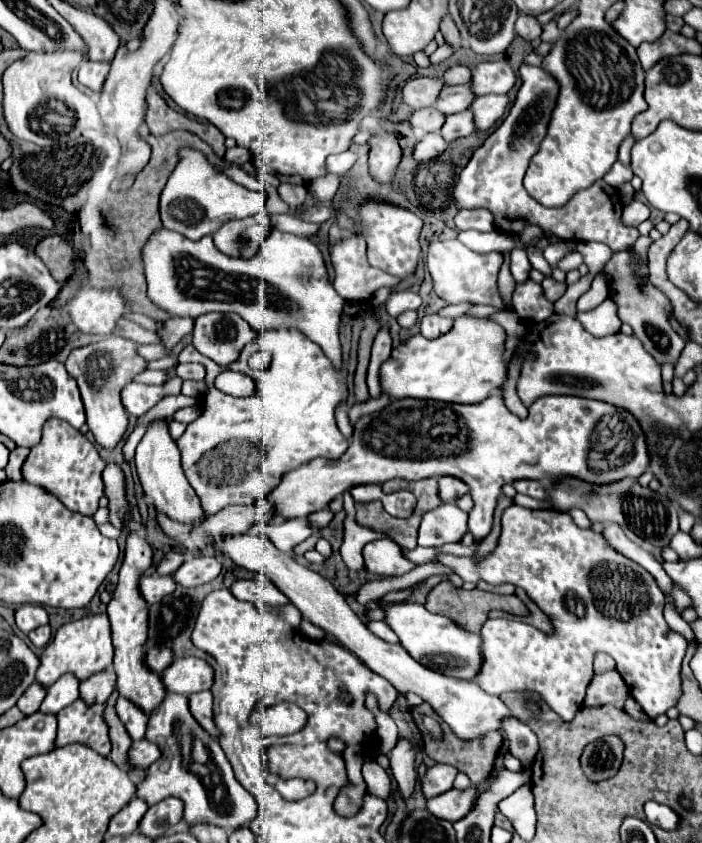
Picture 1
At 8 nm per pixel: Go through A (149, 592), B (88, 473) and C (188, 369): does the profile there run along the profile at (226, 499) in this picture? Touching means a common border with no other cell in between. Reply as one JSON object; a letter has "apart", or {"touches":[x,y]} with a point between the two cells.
{"A":"apart","B":"apart","C":{"touches":[196,362]}}

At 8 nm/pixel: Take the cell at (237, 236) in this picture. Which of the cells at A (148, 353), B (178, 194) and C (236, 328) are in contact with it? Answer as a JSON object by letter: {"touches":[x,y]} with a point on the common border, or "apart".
{"A":"apart","B":{"touches":[236,218]},"C":"apart"}

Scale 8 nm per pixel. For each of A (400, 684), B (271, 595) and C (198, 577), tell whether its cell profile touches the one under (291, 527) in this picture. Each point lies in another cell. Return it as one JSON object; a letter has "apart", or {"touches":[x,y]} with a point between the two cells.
{"A":{"touches":[272,543]},"B":"apart","C":"apart"}

